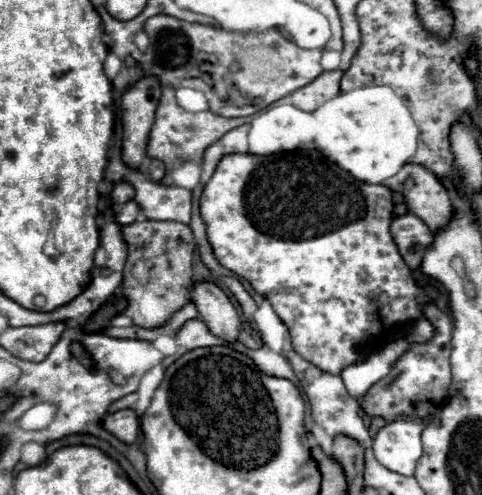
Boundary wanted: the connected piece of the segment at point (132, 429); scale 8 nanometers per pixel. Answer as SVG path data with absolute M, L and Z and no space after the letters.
M119 410L115 414L107 414L103 420L103 426L117 436L119 440L133 444L139 438L139 416L133 410Z

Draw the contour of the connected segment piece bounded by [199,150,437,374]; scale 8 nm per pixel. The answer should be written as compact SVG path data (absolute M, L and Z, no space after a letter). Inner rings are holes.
M293 150L293 152L281 152L281 154L273 154L273 156L253 156L253 154L225 154L211 180L205 184L201 200L199 200L199 208L201 208L201 218L205 220L205 228L207 228L207 236L213 248L213 254L217 256L217 262L221 266L225 266L227 270L239 274L241 278L245 278L251 288L265 296L273 310L279 314L279 318L287 324L289 334L293 330L293 348L309 362L313 362L317 368L331 372L331 374L339 374L345 366L355 364L359 358L359 352L355 352L361 344L365 344L367 340L373 340L381 334L383 324L397 324L397 322L405 322L405 320L417 320L421 318L421 306L431 302L433 296L437 296L435 288L419 288L411 276L411 270L407 268L405 260L401 258L401 254L397 252L397 246L389 234L389 224L393 220L393 202L391 202L391 190L383 184L367 184L361 180L355 180L349 172L341 170L337 164L329 162L327 158L321 156L321 152L317 150Z

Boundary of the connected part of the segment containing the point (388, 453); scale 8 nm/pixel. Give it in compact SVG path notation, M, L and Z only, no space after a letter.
M399 416L395 422L383 426L375 440L373 440L373 452L375 458L389 470L403 474L403 476L413 476L415 464L421 458L421 432L423 428L433 422L435 418L415 422L411 418Z

